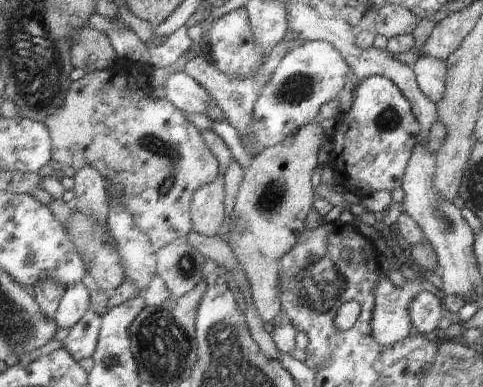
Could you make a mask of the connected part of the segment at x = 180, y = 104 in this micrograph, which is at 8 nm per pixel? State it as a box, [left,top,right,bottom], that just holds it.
[164,70,215,114]

